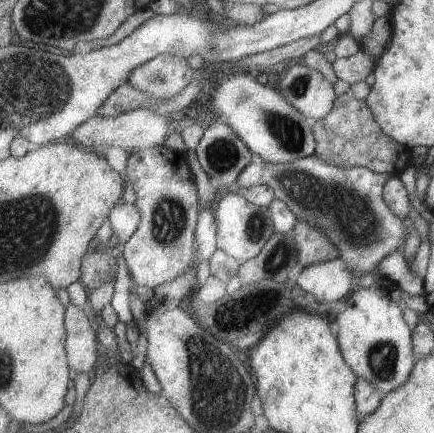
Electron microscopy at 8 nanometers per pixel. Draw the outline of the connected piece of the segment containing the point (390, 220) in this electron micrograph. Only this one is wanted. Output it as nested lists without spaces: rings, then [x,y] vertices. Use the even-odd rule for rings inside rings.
[[[316,154],[304,159],[285,164],[267,162],[262,156],[254,159],[244,168],[236,183],[237,191],[257,185],[267,185],[274,188],[275,197],[285,201],[290,209],[299,217],[318,226],[335,243],[339,257],[345,259],[355,278],[364,273],[374,271],[375,267],[396,250],[401,249],[401,243],[408,234],[408,220],[401,220],[385,200],[385,187],[388,180],[395,175],[388,172],[375,172],[364,166],[345,168],[338,164],[329,164]]]

